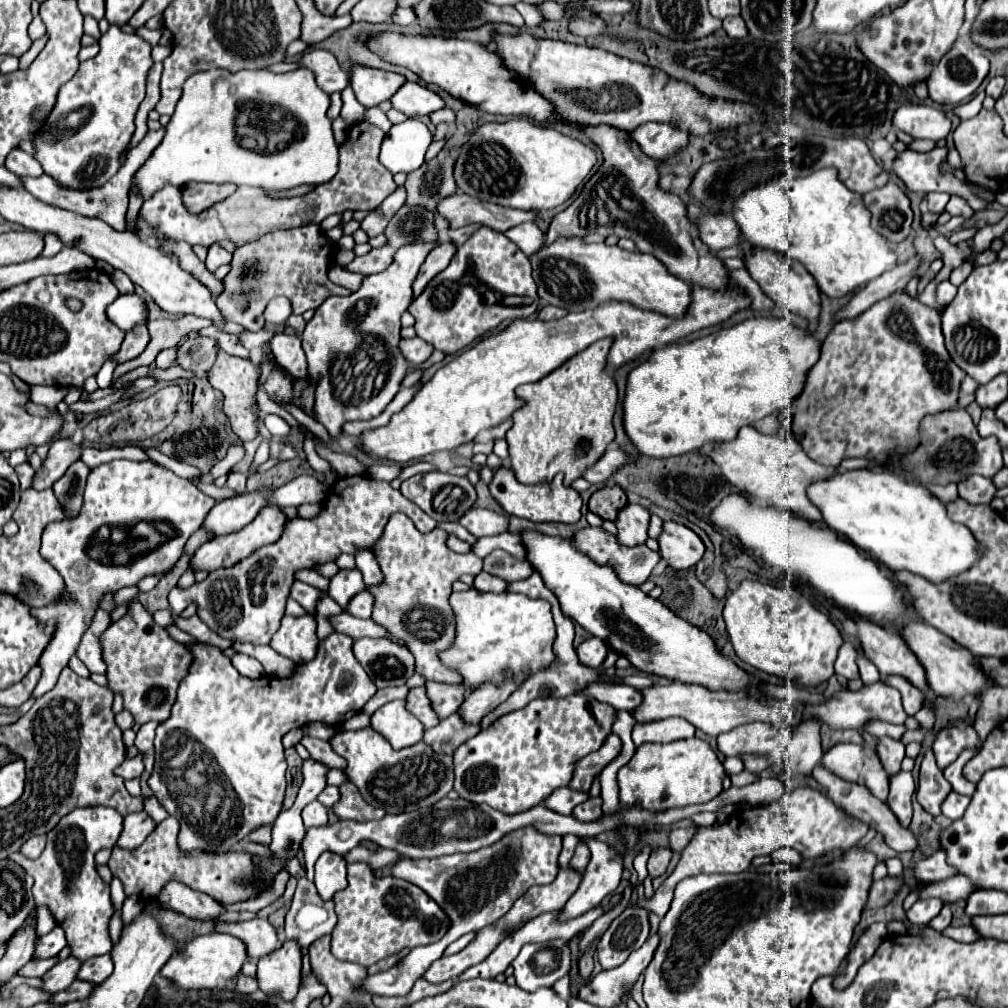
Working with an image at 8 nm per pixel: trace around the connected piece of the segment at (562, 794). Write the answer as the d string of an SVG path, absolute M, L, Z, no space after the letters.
M559 788L555 790L555 794L551 794L547 800L545 800L545 806L559 812L559 814L565 814L569 816L573 812L573 808L581 802L585 802L589 798L587 792L581 792L581 790L571 790L571 788Z

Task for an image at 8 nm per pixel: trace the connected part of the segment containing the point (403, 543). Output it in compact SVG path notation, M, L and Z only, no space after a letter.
M393 514L385 526L381 540L375 546L375 558L383 570L383 584L369 588L375 596L373 620L387 628L395 638L407 642L407 648L417 660L415 672L427 680L461 684L463 678L455 670L439 662L439 650L447 650L455 638L455 614L449 604L451 584L461 574L479 574L481 562L475 554L457 554L445 544L447 532L435 528L423 534L405 514Z

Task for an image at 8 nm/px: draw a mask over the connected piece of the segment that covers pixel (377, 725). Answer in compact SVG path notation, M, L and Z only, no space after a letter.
M393 700L381 706L373 718L371 726L395 748L407 748L423 738L423 724L405 708L405 700Z

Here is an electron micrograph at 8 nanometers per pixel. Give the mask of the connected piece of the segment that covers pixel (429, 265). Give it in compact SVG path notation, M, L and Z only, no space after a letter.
M447 240L447 242L443 242L441 246L437 246L437 248L425 258L425 262L423 262L423 266L421 266L421 270L419 270L419 274L417 274L415 282L413 282L413 298L417 298L417 296L425 290L427 282L429 282L431 278L435 278L435 274L439 274L445 266L449 266L449 260L453 258L455 250L457 250L457 248Z

